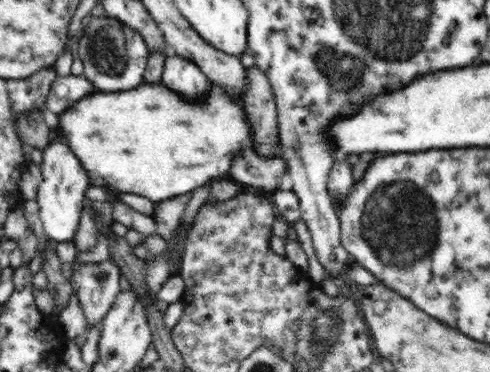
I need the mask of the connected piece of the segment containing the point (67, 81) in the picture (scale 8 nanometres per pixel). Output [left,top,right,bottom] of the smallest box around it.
[43,75,96,114]

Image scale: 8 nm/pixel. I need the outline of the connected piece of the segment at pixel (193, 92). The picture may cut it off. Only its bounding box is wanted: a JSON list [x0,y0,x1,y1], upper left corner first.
[161,51,212,99]

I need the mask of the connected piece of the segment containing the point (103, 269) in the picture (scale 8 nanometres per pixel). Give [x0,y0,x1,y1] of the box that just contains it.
[71,260,120,328]

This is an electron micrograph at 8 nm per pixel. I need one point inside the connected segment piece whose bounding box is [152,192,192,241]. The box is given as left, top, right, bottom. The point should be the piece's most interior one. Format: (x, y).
(167, 213)

